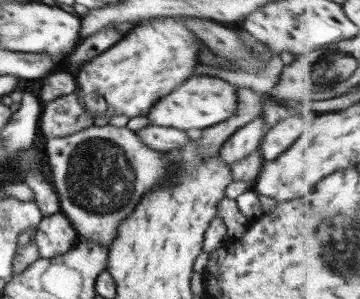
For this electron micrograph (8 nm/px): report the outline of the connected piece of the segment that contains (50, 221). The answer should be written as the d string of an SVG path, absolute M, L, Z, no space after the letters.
M61 211L42 217L33 235L41 258L63 256L78 244L79 236Z

